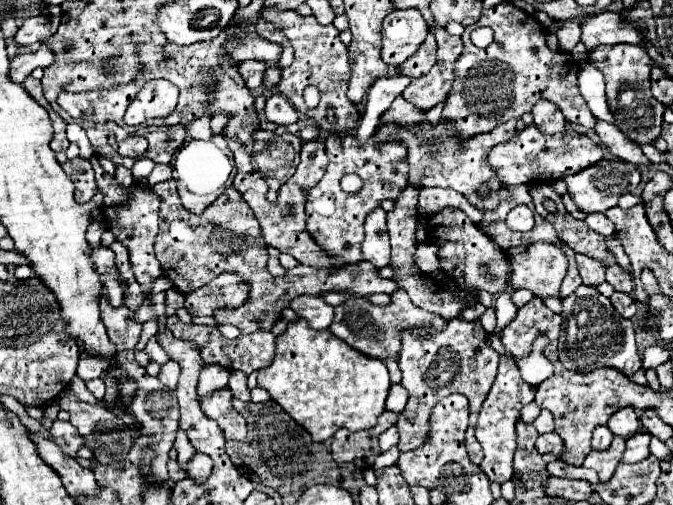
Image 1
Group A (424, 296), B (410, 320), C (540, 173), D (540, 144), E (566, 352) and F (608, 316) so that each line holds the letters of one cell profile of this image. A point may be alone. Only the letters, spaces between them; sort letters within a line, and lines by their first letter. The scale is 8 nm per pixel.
A
B
C D
E F

